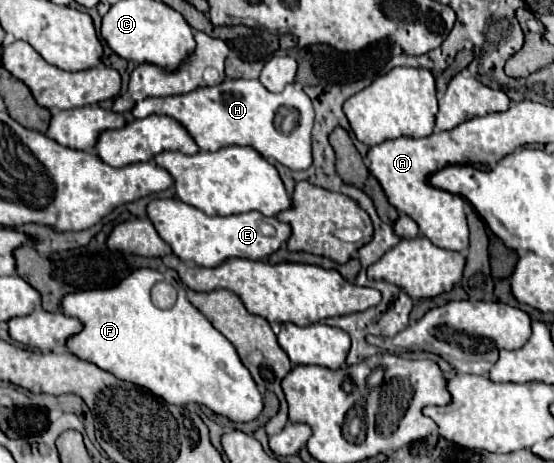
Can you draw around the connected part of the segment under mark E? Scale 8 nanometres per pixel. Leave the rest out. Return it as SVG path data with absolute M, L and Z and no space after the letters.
M155 198L147 204L147 216L153 222L159 236L171 246L173 254L183 262L193 262L197 266L215 268L229 258L263 260L279 250L291 236L291 226L279 222L277 218L265 218L259 212L245 212L233 216L207 216L201 210L187 206L181 200Z

